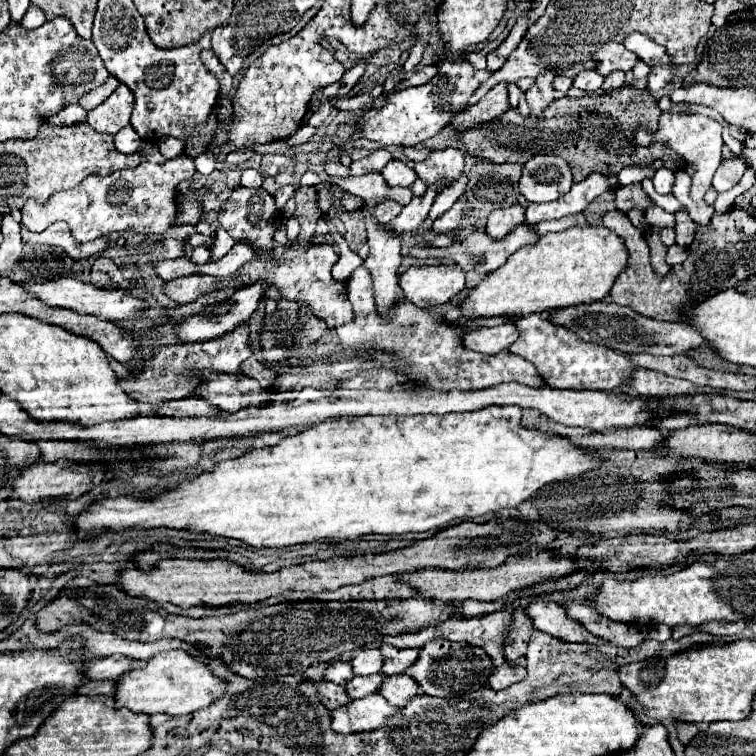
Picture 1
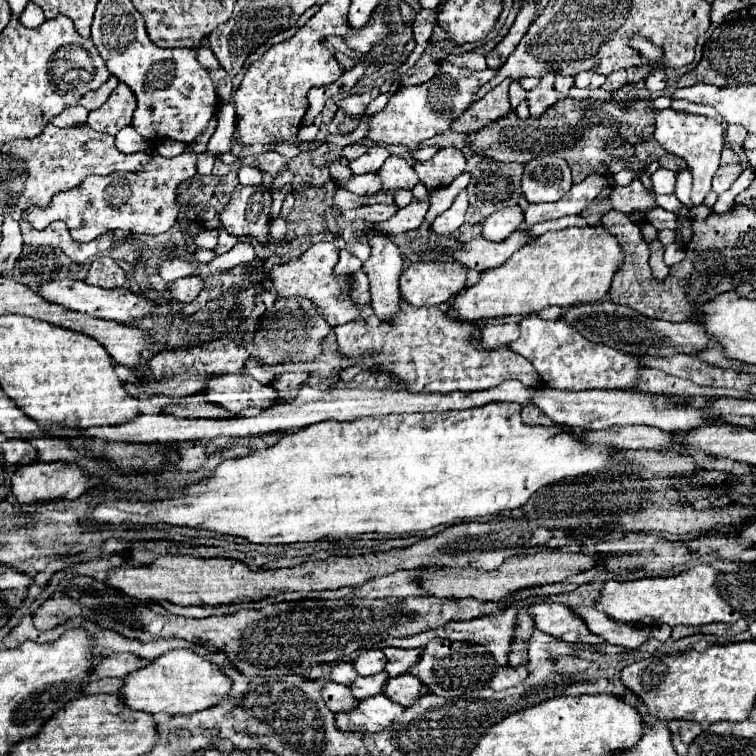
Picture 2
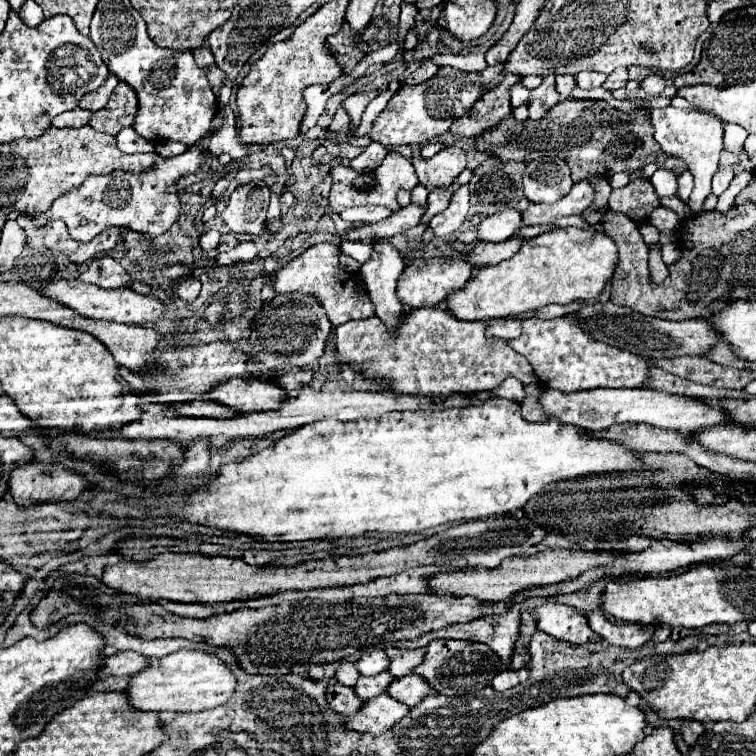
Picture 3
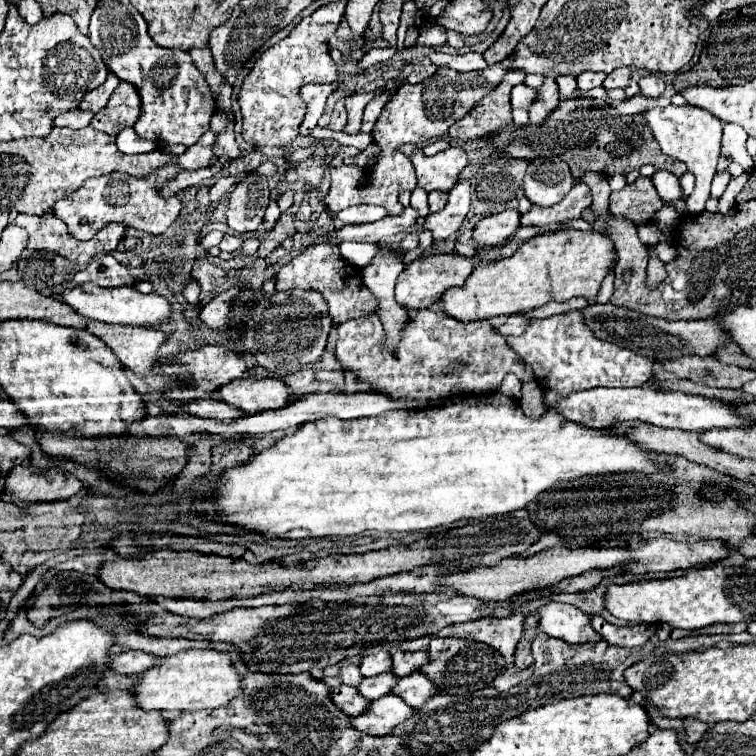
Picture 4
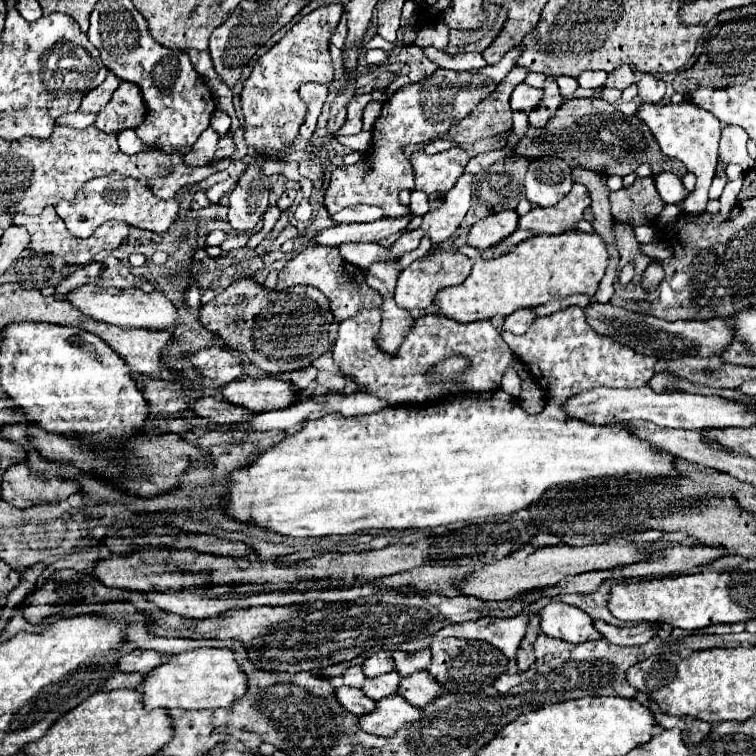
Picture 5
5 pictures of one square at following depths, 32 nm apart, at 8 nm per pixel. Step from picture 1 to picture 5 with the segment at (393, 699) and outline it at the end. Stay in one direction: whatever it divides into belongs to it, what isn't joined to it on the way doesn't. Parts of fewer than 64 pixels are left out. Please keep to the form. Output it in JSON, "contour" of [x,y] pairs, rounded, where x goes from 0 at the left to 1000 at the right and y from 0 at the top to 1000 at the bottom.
{"contour":[[[550,889],[550,892],[537,894],[537,897],[529,899],[526,918],[534,926],[540,926],[545,934],[558,937],[566,929],[571,929],[577,921],[582,921],[585,918],[585,910],[563,889]]]}

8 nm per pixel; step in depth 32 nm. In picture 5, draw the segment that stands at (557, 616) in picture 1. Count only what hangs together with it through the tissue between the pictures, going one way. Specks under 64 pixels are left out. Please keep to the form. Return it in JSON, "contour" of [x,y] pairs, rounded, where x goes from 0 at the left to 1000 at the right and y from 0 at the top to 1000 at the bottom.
{"contour":[[[728,796],[714,807],[714,833],[722,841],[741,844],[757,852],[794,847],[796,841],[783,828],[783,817],[759,802],[743,796]]]}

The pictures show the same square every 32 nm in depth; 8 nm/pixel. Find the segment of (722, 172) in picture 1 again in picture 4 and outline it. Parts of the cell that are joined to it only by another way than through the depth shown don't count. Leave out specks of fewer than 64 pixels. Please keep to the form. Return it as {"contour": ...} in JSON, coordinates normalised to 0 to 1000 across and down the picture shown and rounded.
{"contour":[[[958,225],[958,228],[950,228],[950,230],[944,233],[944,238],[942,238],[942,259],[944,259],[944,262],[952,262],[955,254],[960,251],[963,241],[966,241],[966,230],[963,230],[960,225]]]}

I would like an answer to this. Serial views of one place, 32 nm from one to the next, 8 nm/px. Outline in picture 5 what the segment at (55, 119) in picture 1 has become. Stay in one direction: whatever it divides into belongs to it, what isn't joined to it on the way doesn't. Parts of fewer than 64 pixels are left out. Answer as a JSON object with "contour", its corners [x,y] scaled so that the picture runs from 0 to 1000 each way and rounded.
{"contour":[[[98,148],[98,151],[85,151],[79,156],[74,156],[74,164],[87,164],[95,169],[114,169],[124,164],[124,151],[111,151],[111,148]]]}

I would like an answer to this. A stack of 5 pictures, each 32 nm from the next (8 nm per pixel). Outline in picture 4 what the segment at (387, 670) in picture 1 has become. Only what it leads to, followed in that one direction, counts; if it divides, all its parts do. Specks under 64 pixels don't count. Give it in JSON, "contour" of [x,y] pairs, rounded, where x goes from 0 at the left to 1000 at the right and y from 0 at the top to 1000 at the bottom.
{"contour":[[[516,857],[519,868],[519,892],[524,894],[540,894],[556,881],[566,876],[566,862],[563,860],[550,860],[550,862],[534,862],[529,857]]]}

